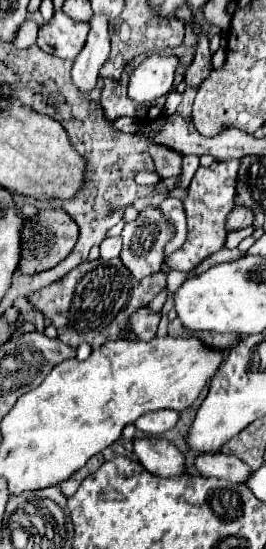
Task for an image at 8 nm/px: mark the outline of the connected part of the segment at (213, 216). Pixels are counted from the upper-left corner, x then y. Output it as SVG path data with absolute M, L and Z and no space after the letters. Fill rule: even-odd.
M239 159L215 160L209 167L200 166L189 185L189 197L183 201L187 213L187 238L183 247L165 257L165 267L175 271L191 271L209 255L217 253L225 245L225 217L233 209L233 197L237 185Z

